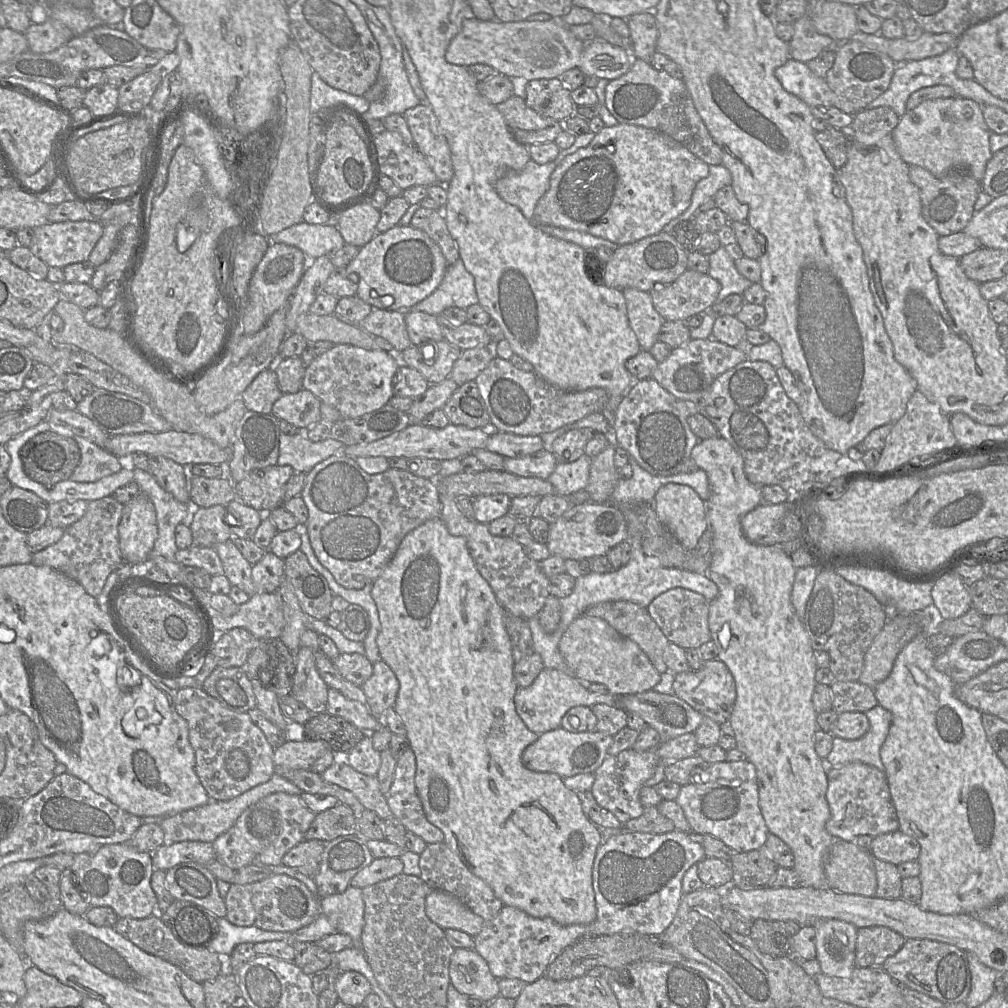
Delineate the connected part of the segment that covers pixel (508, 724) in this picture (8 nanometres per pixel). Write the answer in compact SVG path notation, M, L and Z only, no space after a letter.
M441 517L427 520L403 538L382 574L374 581L371 596L377 606L381 623L376 639L379 653L399 681L394 709L405 725L409 747L415 754L415 787L427 820L443 832L444 843L475 875L490 885L504 905L517 907L534 917L552 918L563 925L586 925L594 922L597 911L592 870L597 849L603 842L601 831L587 818L576 792L564 784L563 778L555 773L529 770L522 763L523 751L539 735L529 730L516 712L514 695L518 686L513 674L511 641L504 625L505 610L477 570L465 538L450 534Z

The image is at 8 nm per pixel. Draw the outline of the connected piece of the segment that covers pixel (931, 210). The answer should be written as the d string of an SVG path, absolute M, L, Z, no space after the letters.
M917 165L909 166L909 178L918 190L924 219L939 237L965 229L974 215L974 204L982 191L980 182L962 168L953 169L942 177L936 177Z

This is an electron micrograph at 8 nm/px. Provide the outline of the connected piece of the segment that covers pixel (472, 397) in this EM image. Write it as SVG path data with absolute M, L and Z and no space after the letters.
M474 380L458 386L442 410L451 424L470 429L491 429L487 407Z

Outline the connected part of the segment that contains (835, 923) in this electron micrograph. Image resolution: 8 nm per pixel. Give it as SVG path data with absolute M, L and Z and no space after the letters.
M837 919L816 921L816 959L821 973L845 976L855 968L855 949L858 928Z

